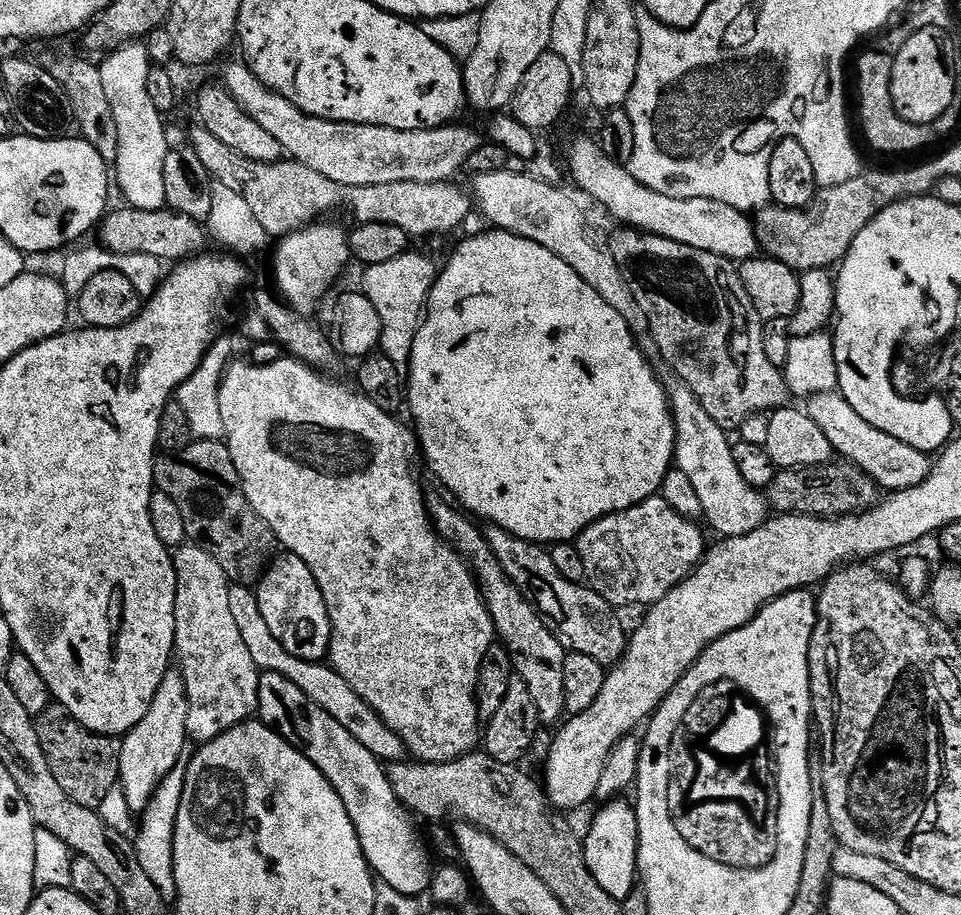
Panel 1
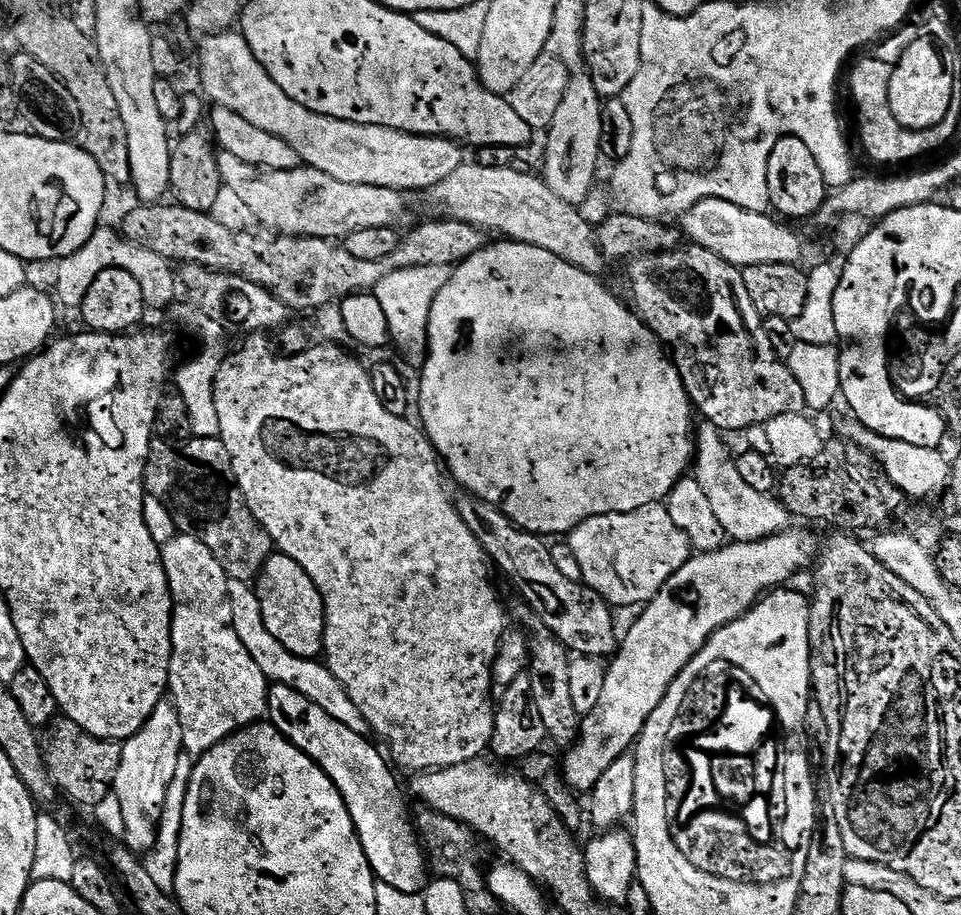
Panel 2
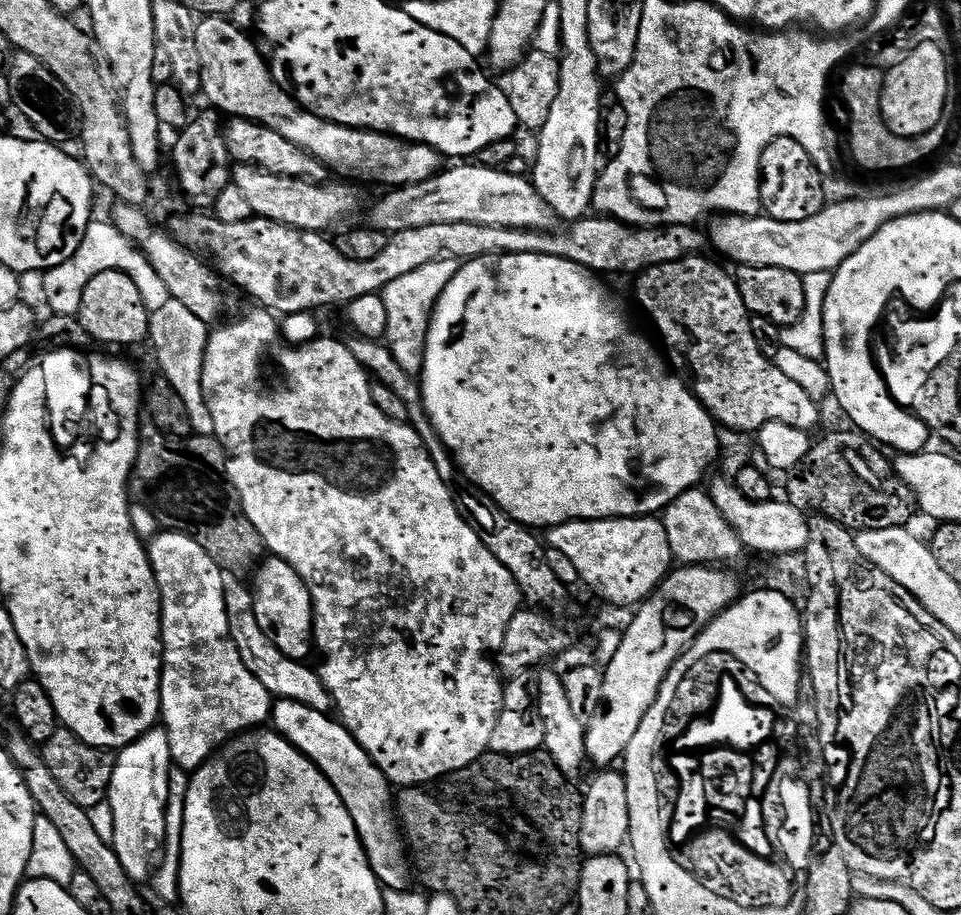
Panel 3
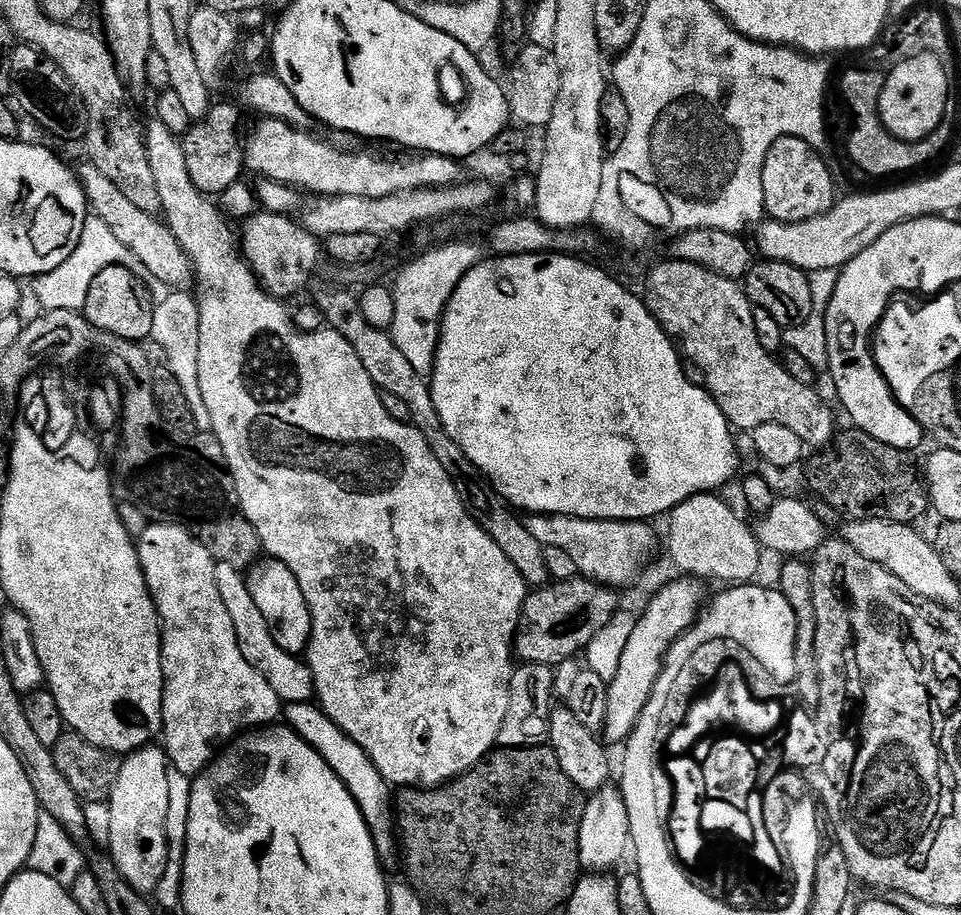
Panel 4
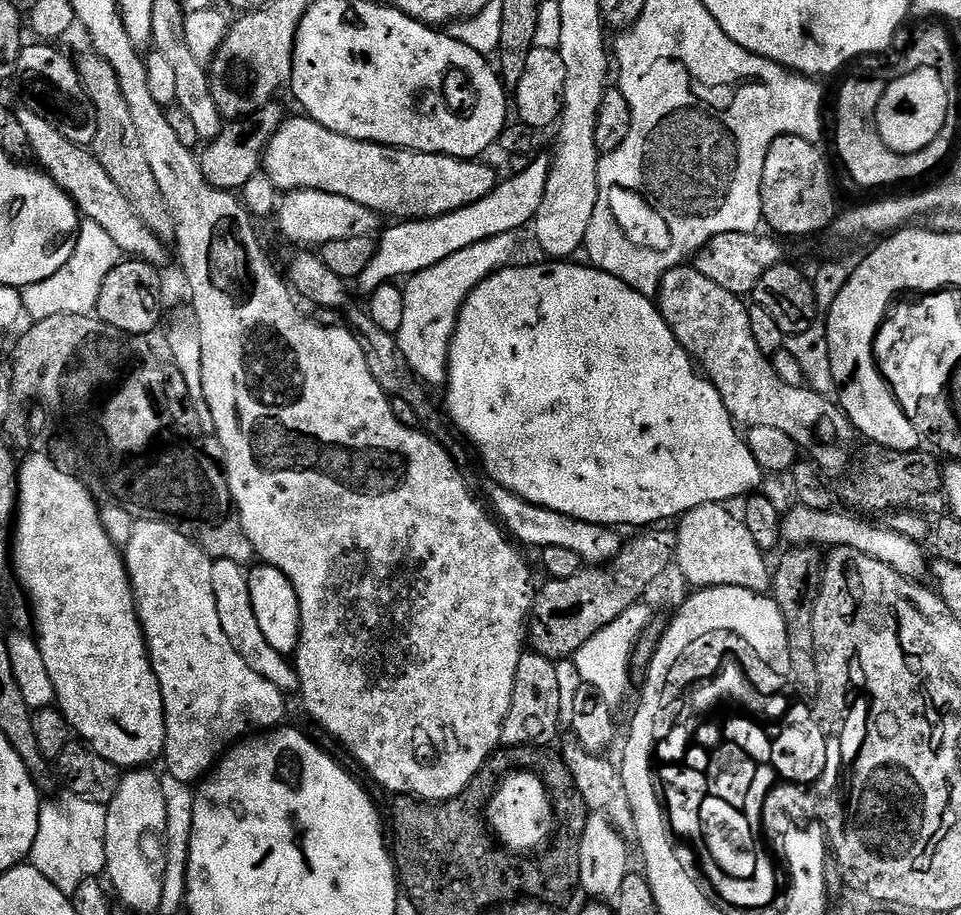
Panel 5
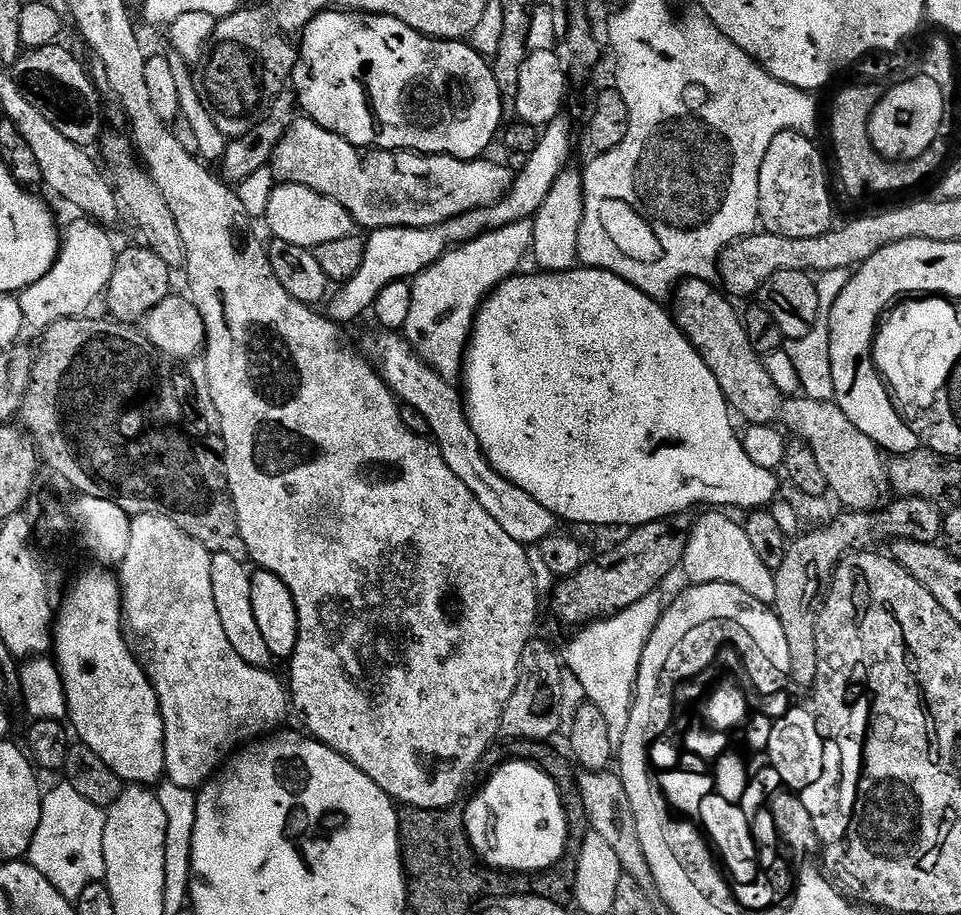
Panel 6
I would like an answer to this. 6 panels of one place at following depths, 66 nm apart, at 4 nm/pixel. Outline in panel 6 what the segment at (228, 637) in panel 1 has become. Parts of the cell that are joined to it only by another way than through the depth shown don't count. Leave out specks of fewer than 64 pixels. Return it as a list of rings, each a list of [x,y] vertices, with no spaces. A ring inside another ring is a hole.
[[[142,514],[132,517],[130,526],[130,546],[126,549],[126,558],[118,565],[118,579],[120,581],[120,596],[124,599],[124,627],[127,635],[131,637],[130,644],[134,649],[134,655],[148,674],[148,681],[154,686],[158,694],[158,702],[162,710],[162,722],[164,723],[164,774],[167,780],[174,782],[174,786],[186,786],[196,790],[208,783],[216,775],[218,769],[233,752],[241,749],[254,740],[259,740],[269,734],[275,733],[281,727],[280,724],[290,716],[290,692],[285,681],[275,676],[275,671],[266,668],[255,668],[242,658],[230,646],[230,638],[226,638],[226,630],[222,630],[222,621],[218,618],[218,606],[214,606],[214,585],[210,582],[210,566],[213,553],[202,546],[202,542],[194,542],[190,534],[183,532],[170,518]]]

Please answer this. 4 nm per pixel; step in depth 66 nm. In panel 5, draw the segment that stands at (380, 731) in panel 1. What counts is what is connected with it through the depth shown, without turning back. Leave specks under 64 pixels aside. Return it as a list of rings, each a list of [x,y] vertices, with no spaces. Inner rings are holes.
[[[213,560],[210,582],[214,582],[214,598],[218,602],[218,618],[222,621],[222,630],[226,630],[226,638],[230,638],[230,646],[242,654],[242,662],[254,670],[254,674],[262,674],[266,682],[274,682],[278,690],[285,694],[295,693],[300,683],[296,677],[296,669],[266,638],[258,627],[258,618],[254,616],[254,606],[250,602],[250,586],[245,569],[238,562],[229,560]]]

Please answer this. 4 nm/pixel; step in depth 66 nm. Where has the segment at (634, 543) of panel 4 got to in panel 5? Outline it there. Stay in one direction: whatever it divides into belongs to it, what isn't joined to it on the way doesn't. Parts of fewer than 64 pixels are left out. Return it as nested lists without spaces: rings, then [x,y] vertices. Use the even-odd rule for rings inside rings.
[[[492,484],[489,489],[488,500],[492,503],[491,511],[494,513],[495,519],[502,525],[505,533],[521,545],[529,544],[530,547],[536,548],[535,550],[562,546],[571,553],[578,554],[581,562],[588,566],[607,565],[621,550],[622,540],[612,533],[615,531],[611,527],[582,522],[558,514],[554,510],[534,506],[530,502],[518,498],[516,494],[506,490],[500,484]]]

